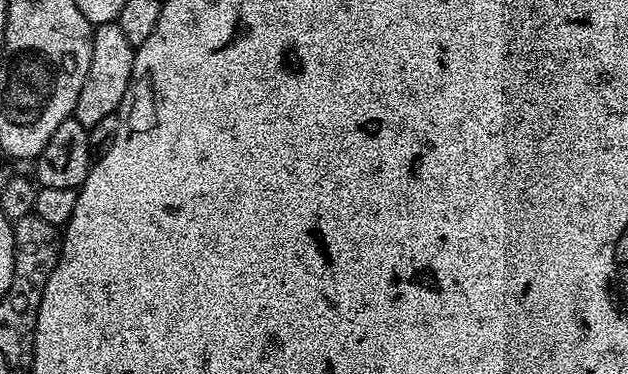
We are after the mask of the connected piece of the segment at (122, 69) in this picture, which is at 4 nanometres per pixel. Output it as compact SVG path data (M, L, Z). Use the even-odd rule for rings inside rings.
M117 22L96 24L91 33L93 42L93 58L89 58L89 74L85 74L85 86L81 86L81 94L77 94L77 106L73 119L81 122L81 126L90 130L101 122L101 118L116 115L123 99L129 90L129 82L133 74L136 45L125 38L121 26Z

